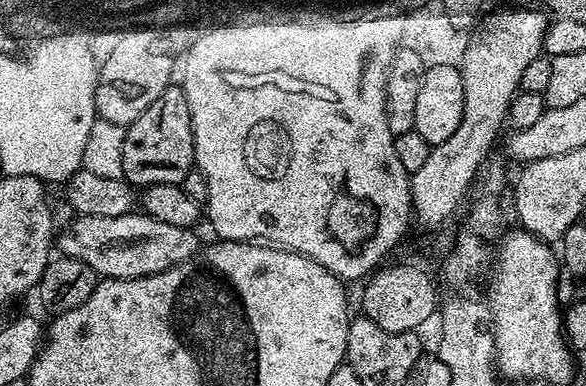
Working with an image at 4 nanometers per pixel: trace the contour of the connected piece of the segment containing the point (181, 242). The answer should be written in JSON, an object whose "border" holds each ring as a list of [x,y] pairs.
{"border":[[[144,212],[121,216],[77,214],[61,238],[62,255],[83,260],[102,279],[161,276],[170,266],[198,253],[197,238],[188,229],[153,218]]]}

